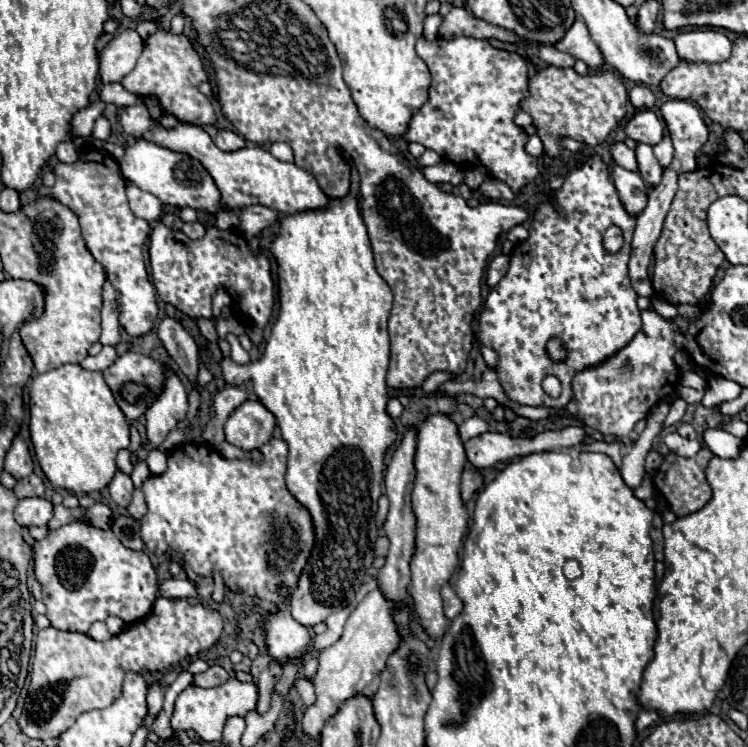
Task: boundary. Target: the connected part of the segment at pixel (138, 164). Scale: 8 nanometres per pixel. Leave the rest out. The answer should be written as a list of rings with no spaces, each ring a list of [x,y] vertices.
[[[138,138],[134,144],[126,146],[126,154],[120,160],[120,170],[126,180],[136,184],[140,190],[154,194],[164,204],[178,208],[192,206],[206,214],[216,214],[220,210],[220,194],[212,176],[198,160],[190,158],[188,154],[180,154],[150,140]]]

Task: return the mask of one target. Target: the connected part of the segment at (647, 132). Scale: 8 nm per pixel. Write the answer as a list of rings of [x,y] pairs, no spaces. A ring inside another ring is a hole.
[[[640,110],[624,128],[626,136],[636,140],[636,142],[644,142],[644,144],[660,144],[660,140],[664,138],[664,124],[656,118],[656,114],[652,110]]]

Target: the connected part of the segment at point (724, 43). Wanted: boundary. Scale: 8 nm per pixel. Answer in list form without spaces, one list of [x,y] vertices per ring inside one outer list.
[[[692,30],[674,38],[678,56],[686,62],[724,62],[730,58],[732,42],[716,30]]]

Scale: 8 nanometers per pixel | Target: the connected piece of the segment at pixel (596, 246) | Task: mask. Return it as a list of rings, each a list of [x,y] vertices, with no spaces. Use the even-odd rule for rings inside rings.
[[[588,158],[588,160],[584,160],[584,164],[582,164],[580,168],[572,170],[572,172],[566,176],[564,186],[562,186],[558,192],[554,192],[554,200],[562,206],[562,210],[566,212],[566,218],[560,218],[560,216],[558,216],[558,212],[552,208],[552,204],[550,204],[550,202],[546,202],[546,204],[538,206],[538,210],[536,210],[536,212],[534,212],[534,216],[532,216],[532,226],[530,226],[530,236],[528,236],[528,240],[526,240],[526,242],[520,242],[520,244],[512,250],[512,254],[510,254],[510,270],[508,270],[508,274],[506,274],[506,276],[504,276],[504,278],[502,278],[502,280],[492,288],[492,290],[490,290],[490,294],[488,294],[486,302],[484,302],[484,306],[486,306],[486,308],[484,308],[484,310],[482,310],[482,314],[480,314],[480,340],[482,340],[482,344],[484,344],[484,346],[490,346],[490,348],[494,348],[494,350],[498,352],[498,356],[500,356],[500,364],[498,364],[496,372],[498,372],[498,378],[500,378],[500,382],[502,382],[502,386],[504,386],[506,394],[510,396],[510,400],[520,402],[520,404],[530,404],[530,406],[554,406],[554,408],[566,408],[566,406],[568,406],[568,402],[574,398],[574,394],[572,394],[572,376],[574,376],[576,372],[586,370],[586,368],[600,366],[604,360],[608,360],[608,358],[610,358],[610,356],[614,356],[618,350],[622,350],[622,348],[624,348],[624,346],[626,346],[626,344],[636,336],[636,332],[640,332],[640,328],[642,328],[642,320],[640,320],[640,310],[638,310],[638,306],[636,306],[636,298],[638,298],[638,294],[634,292],[634,288],[632,288],[632,284],[630,284],[630,278],[628,278],[630,240],[632,240],[632,232],[634,232],[634,228],[636,228],[636,218],[634,218],[634,216],[630,216],[630,214],[624,210],[624,206],[622,206],[622,202],[620,202],[620,198],[618,198],[618,192],[616,192],[614,184],[610,182],[610,176],[608,176],[608,168],[606,168],[606,164],[604,164],[600,158]],[[612,225],[618,226],[618,228],[624,232],[624,246],[622,246],[616,254],[610,254],[610,252],[604,248],[604,244],[602,244],[606,228]],[[550,336],[562,336],[562,340],[564,340],[564,344],[566,344],[566,348],[568,348],[568,358],[566,358],[566,362],[552,364],[552,362],[550,362],[550,358],[546,358],[544,344],[546,344],[546,340],[548,340]],[[548,374],[556,376],[556,378],[562,382],[562,394],[560,394],[558,398],[550,398],[550,396],[542,390],[542,380],[544,380]]]

